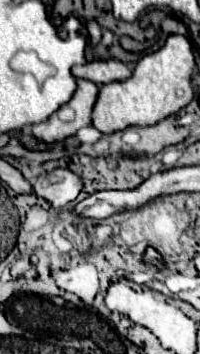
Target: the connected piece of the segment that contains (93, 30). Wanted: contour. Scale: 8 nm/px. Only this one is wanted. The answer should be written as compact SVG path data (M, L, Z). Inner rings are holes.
M88 19L88 21L86 21L86 29L88 29L88 35L90 35L90 45L96 47L96 45L100 43L100 39L102 39L102 29L100 29L100 25L98 25L94 19Z

